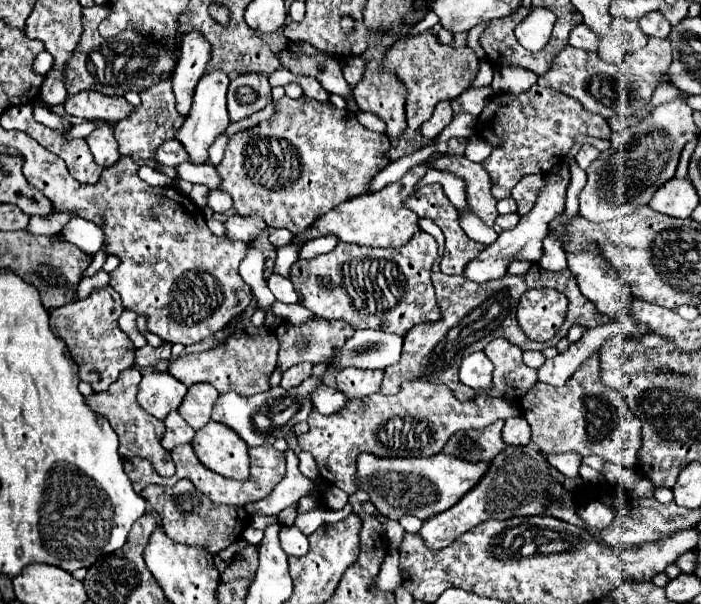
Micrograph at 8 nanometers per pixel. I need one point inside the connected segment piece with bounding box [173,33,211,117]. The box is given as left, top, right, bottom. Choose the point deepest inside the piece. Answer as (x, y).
(194, 52)

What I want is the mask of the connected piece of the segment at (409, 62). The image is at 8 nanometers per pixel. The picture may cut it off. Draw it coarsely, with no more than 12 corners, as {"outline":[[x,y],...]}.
{"outline":[[429,31],[395,43],[381,61],[405,85],[417,131],[439,101],[459,97],[479,59]]}

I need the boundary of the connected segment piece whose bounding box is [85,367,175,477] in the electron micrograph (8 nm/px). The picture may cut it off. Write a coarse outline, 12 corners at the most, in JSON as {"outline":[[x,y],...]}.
{"outline":[[125,369],[101,393],[85,397],[119,437],[121,457],[151,461],[175,475],[161,447],[163,421],[137,403],[141,373]]}

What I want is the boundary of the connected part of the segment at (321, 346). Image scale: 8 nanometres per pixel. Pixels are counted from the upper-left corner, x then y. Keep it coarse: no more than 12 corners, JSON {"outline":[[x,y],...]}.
{"outline":[[283,321],[279,339],[281,371],[297,363],[329,365],[353,337],[345,321]]}

